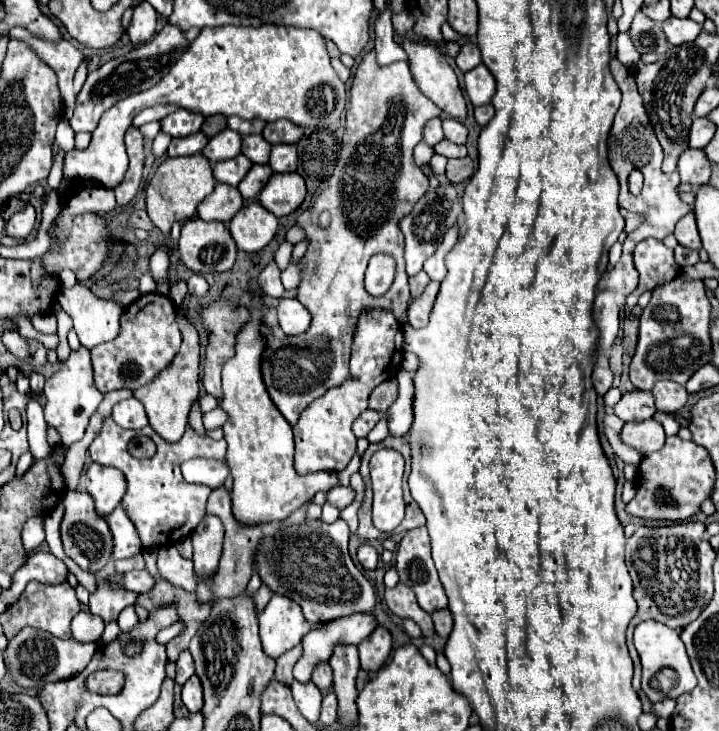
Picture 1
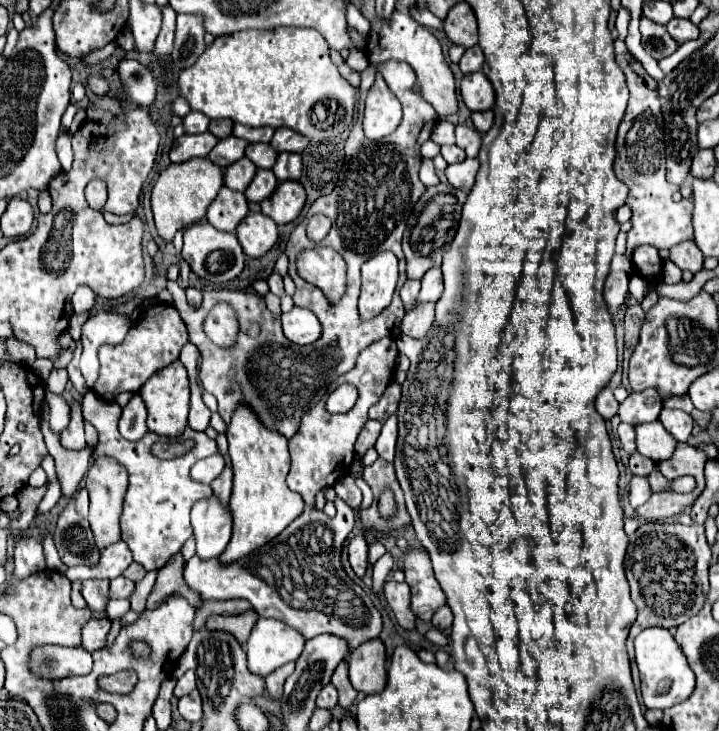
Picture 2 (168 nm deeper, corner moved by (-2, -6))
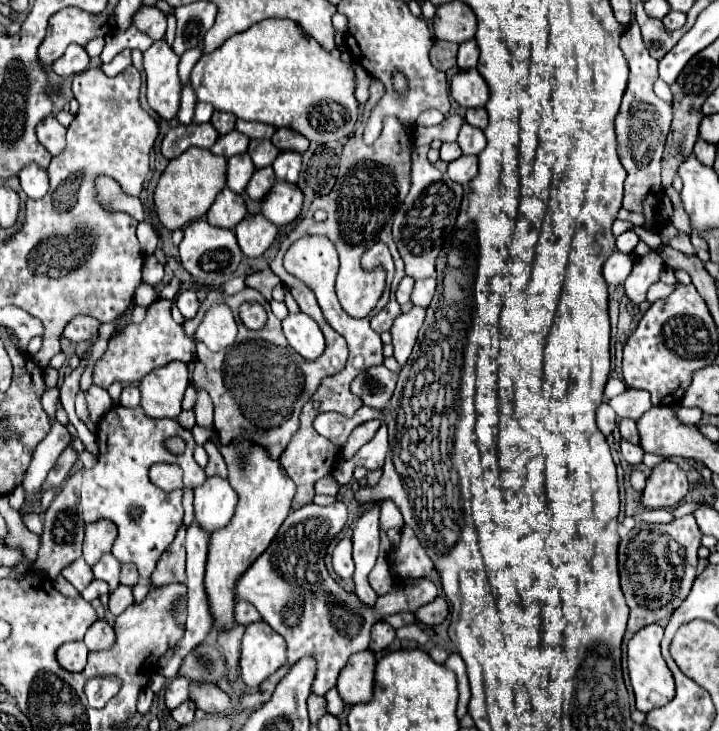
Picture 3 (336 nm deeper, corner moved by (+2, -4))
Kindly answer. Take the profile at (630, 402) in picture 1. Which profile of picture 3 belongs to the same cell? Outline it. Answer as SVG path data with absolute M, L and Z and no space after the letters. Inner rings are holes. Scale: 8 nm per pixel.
M626 388L620 396L610 398L608 404L614 408L618 418L632 418L632 420L638 420L646 410L652 408L650 394L646 390L632 390L632 388Z

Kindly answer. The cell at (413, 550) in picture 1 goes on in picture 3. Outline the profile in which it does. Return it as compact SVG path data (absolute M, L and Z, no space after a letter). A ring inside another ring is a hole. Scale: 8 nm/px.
M334 502L332 506L306 504L300 510L290 512L268 550L236 584L236 598L244 598L254 604L264 622L286 640L288 668L304 656L316 658L316 678L310 690L318 696L324 696L336 686L338 672L354 652L368 648L370 630L378 618L386 618L388 614L402 610L414 612L414 608L428 604L438 596L434 582L420 580L416 586L394 586L392 592L380 596L374 608L366 608L354 594L338 586L326 572L324 556L330 540L344 528L346 520L348 512L342 502Z

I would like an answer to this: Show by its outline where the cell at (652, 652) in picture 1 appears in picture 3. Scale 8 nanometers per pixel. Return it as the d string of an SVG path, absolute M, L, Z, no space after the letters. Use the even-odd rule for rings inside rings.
M650 624L638 630L630 640L628 640L628 674L630 674L630 684L634 690L636 698L636 710L648 714L654 708L660 708L668 704L674 698L674 678L672 672L668 670L666 662L662 660L660 654L660 640L662 640L662 626Z

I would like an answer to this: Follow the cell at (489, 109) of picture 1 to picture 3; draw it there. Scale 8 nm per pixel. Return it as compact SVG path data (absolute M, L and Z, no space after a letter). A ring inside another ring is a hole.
M478 108L478 110L468 110L468 112L466 112L466 122L484 130L484 128L488 126L488 112L486 112L484 108Z

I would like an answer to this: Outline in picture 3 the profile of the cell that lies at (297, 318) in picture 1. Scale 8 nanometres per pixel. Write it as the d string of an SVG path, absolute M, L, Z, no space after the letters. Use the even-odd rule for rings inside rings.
M302 312L288 314L282 320L282 328L284 328L284 336L286 336L288 344L304 360L316 360L318 356L322 356L322 352L324 352L324 334L310 316L306 316Z

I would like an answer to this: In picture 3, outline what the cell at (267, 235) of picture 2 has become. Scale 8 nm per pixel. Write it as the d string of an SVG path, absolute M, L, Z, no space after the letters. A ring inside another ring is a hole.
M254 214L244 218L236 226L236 238L242 252L250 258L256 258L262 256L264 250L274 242L276 226L270 220L266 220L262 214Z

